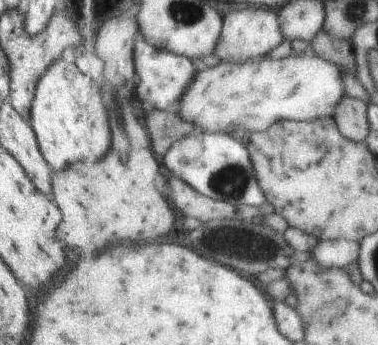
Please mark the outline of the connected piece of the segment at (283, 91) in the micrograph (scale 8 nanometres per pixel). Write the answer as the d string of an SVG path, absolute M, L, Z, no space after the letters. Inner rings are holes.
M308 49L302 54L292 53L289 57L280 60L267 56L242 65L221 61L212 68L202 70L191 85L189 92L178 104L178 112L184 120L194 124L198 130L225 131L232 134L240 134L242 130L266 132L270 130L272 124L284 120L311 122L334 117L337 107L345 97L342 67L323 57L316 56Z

